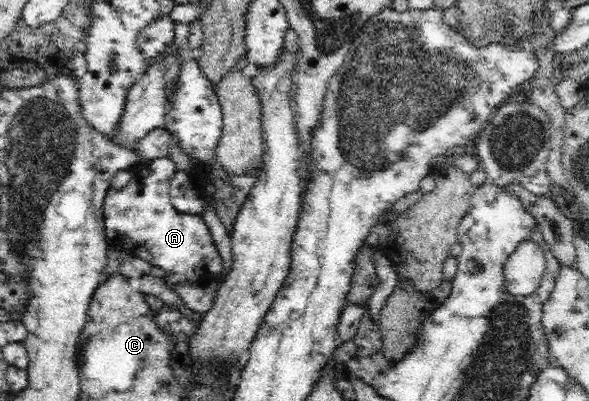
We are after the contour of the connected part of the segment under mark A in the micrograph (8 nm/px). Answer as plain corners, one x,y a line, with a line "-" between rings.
160,157
153,160
143,160
132,167
131,181
123,189
110,187
104,197
103,215
104,227
108,246
117,246
128,253
141,257
151,265
165,270
163,282
173,289
177,283
199,282
205,273
221,275
223,260
218,254
217,247
211,240
210,229
200,214
182,213
175,209
169,197
169,185
174,179
176,165
168,157

